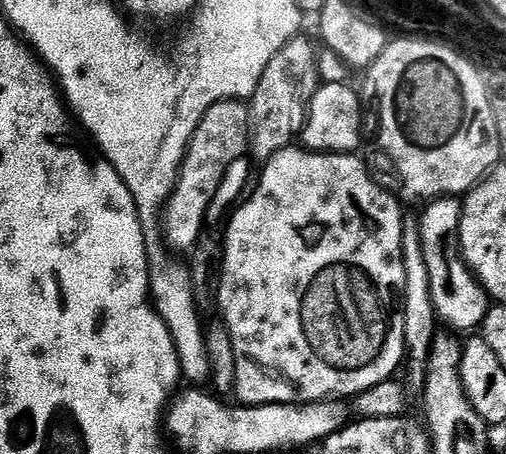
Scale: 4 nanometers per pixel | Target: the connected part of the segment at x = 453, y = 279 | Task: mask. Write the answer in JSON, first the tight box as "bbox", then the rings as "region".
{"bbox":[419,197,489,335],"region":[[[441,197],[426,206],[419,217],[421,251],[425,257],[425,267],[429,273],[429,291],[436,318],[448,325],[448,330],[459,335],[467,335],[482,326],[489,308],[489,298],[483,286],[476,281],[467,263],[459,252],[459,220],[463,206],[456,198]]]}

